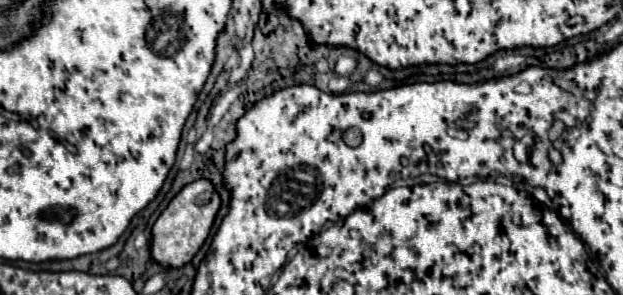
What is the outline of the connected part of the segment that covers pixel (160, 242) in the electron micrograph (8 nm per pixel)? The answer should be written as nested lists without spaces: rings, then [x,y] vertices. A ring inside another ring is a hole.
[[[199,178],[191,184],[187,184],[173,200],[171,204],[161,212],[161,216],[157,218],[157,222],[153,224],[153,258],[163,264],[163,266],[171,266],[171,268],[179,268],[185,266],[187,262],[191,262],[191,258],[199,252],[199,248],[203,246],[203,242],[209,236],[209,230],[215,222],[215,216],[219,212],[221,206],[221,198],[213,186],[211,180]],[[205,192],[211,192],[209,202],[205,204],[197,204],[197,198]]]

